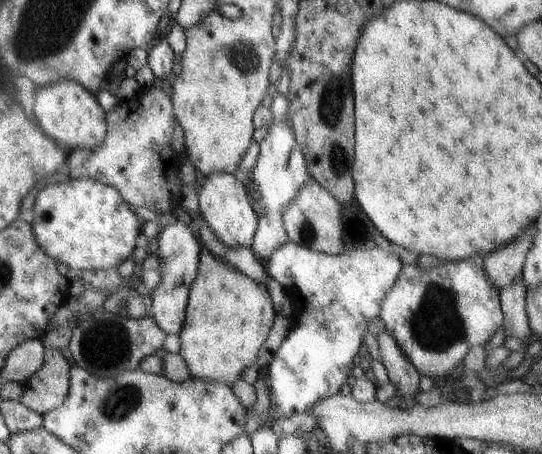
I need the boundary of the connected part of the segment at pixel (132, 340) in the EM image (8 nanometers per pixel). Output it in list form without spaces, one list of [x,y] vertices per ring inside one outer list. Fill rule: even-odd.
[[[135,246],[132,253],[136,267],[129,278],[130,284],[134,285],[137,282],[134,287],[144,298],[144,302],[149,308],[149,314],[142,319],[132,319],[120,317],[116,314],[108,313],[104,308],[99,308],[91,313],[89,318],[85,317],[79,325],[74,326],[71,339],[67,345],[76,365],[99,379],[115,378],[115,376],[119,376],[125,370],[139,369],[142,359],[147,358],[149,355],[154,355],[159,348],[163,348],[163,341],[167,336],[152,319],[150,315],[151,294],[138,279],[138,274],[143,269],[142,264],[148,254],[145,248],[137,246]]]

